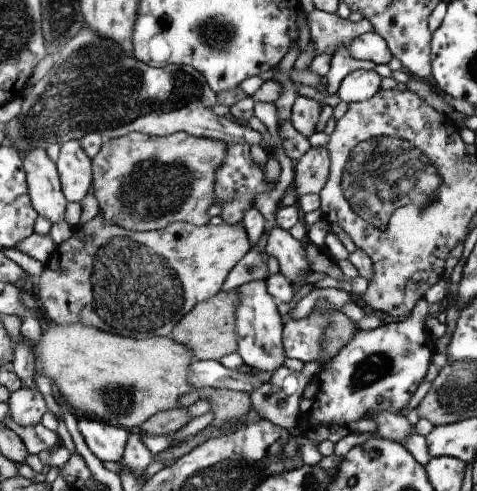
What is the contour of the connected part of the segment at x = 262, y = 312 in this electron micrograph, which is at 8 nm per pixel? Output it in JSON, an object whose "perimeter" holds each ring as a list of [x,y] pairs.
{"perimeter":[[[265,280],[252,281],[245,285],[240,285],[239,301],[235,307],[235,333],[237,333],[238,354],[244,361],[246,368],[253,367],[259,372],[277,371],[283,366],[287,355],[283,349],[283,328],[281,320],[282,309],[275,303]]]}

